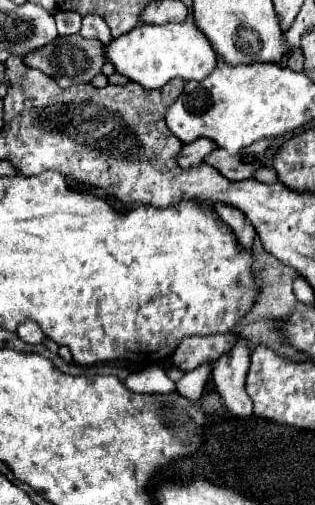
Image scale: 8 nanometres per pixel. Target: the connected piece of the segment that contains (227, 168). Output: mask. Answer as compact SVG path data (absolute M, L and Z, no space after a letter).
M264 139L254 145L248 145L248 147L240 149L240 153L236 153L236 155L216 147L214 151L208 153L208 157L204 157L204 163L218 169L230 181L248 179L254 175L256 169L264 167L264 151L270 145L270 141L272 139Z

